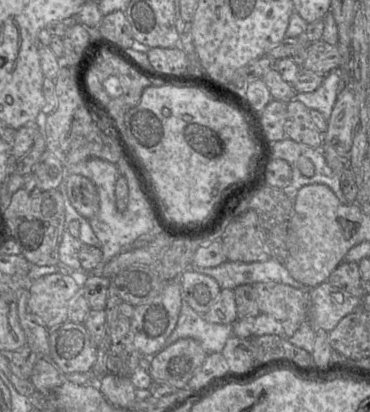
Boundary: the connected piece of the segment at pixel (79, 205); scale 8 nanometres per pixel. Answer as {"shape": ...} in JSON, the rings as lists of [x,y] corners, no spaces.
{"shape":[[[73,174],[66,180],[66,192],[72,206],[84,218],[92,219],[99,210],[99,195],[93,182]]]}

